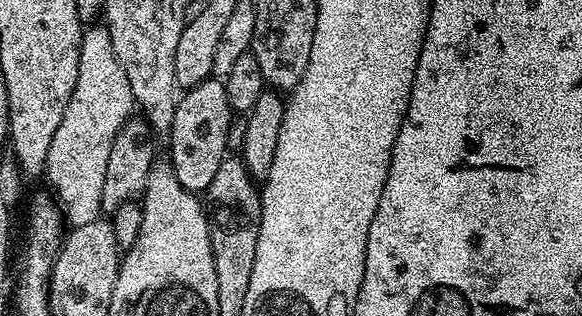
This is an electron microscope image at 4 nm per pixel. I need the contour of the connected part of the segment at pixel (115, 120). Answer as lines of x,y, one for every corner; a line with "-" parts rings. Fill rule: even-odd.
90,26
82,34
75,93
71,93
63,121
59,121
51,149
47,149
44,178
49,179
53,186
52,194
70,228
102,218
103,179
106,176
111,145
135,111
131,83
116,59
111,37
104,26
97,26

